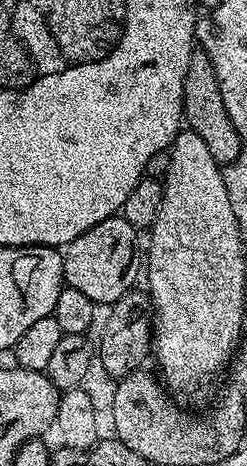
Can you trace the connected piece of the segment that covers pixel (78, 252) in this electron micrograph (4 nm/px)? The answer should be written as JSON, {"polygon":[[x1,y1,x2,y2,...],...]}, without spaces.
{"polygon":[[120,215,104,219,104,223,96,223,96,227,84,231,84,235,72,239,72,243,65,246,62,253,62,276,65,284,71,289,88,295,88,299,92,299,95,306,109,307,113,305,125,293,131,292,135,288,134,280,137,277,139,280,140,245,138,249,138,237,140,237,139,230,134,229,132,223,128,223]]}

